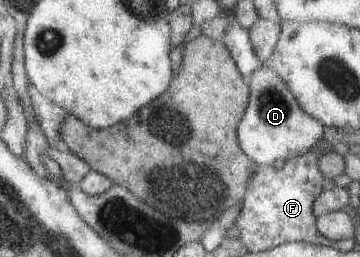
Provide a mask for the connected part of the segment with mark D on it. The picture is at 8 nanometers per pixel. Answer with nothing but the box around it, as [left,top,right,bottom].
[237,64,324,166]

